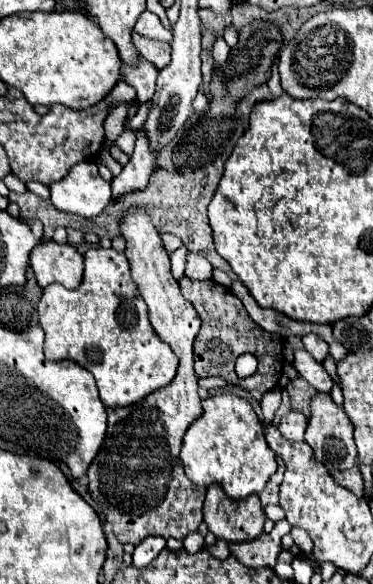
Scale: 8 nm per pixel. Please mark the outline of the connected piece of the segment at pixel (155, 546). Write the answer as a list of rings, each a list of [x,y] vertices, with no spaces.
[[[157,536],[145,538],[139,546],[135,546],[133,566],[135,566],[135,568],[149,566],[149,564],[159,556],[159,552],[161,552],[163,548],[165,548],[165,540],[163,540],[163,538],[157,538]]]

